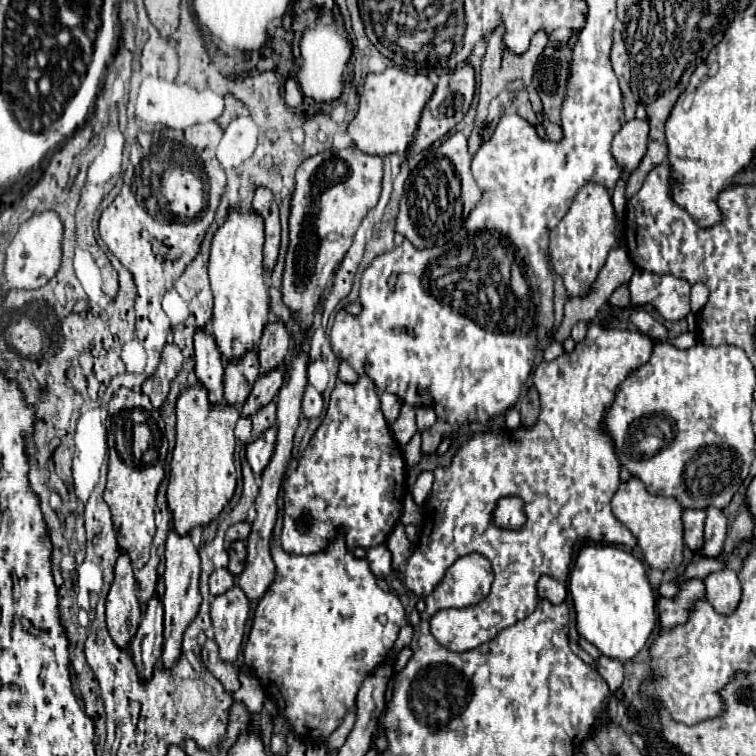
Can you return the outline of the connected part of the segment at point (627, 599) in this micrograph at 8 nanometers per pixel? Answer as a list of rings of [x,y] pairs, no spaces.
[[[584,543],[576,553],[568,589],[570,589],[572,601],[574,601],[574,609],[576,609],[578,633],[586,641],[596,645],[602,655],[618,659],[618,661],[630,661],[646,645],[646,641],[656,625],[656,601],[654,601],[654,593],[648,583],[644,565],[632,553],[626,553],[614,545]]]

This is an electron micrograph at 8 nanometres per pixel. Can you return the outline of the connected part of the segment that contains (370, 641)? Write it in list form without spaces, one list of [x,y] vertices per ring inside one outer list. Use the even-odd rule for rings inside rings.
[[[342,537],[332,541],[324,553],[316,555],[288,555],[280,547],[272,547],[272,559],[276,563],[276,577],[254,611],[252,629],[244,647],[244,663],[254,669],[264,691],[276,701],[280,713],[292,725],[292,731],[302,741],[322,743],[354,707],[364,677],[380,665],[380,657],[388,655],[400,627],[406,625],[406,613],[394,593],[384,593],[376,585],[368,561],[352,557]],[[378,617],[384,617],[386,625]],[[360,651],[364,651],[362,659],[356,657]]]

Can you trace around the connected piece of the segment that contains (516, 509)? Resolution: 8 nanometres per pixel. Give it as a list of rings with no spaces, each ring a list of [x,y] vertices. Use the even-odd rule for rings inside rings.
[[[506,497],[498,503],[498,507],[494,511],[494,523],[496,525],[518,529],[524,525],[524,521],[526,521],[526,517],[522,511],[522,501],[518,501],[514,497]]]

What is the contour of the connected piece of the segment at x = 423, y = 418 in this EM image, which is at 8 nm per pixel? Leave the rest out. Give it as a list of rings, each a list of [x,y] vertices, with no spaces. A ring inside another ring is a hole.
[[[426,405],[416,407],[416,425],[418,425],[420,431],[422,431],[422,429],[428,429],[430,425],[434,425],[436,419],[438,419],[438,417],[436,417],[436,413],[434,413],[432,407],[426,407]]]

